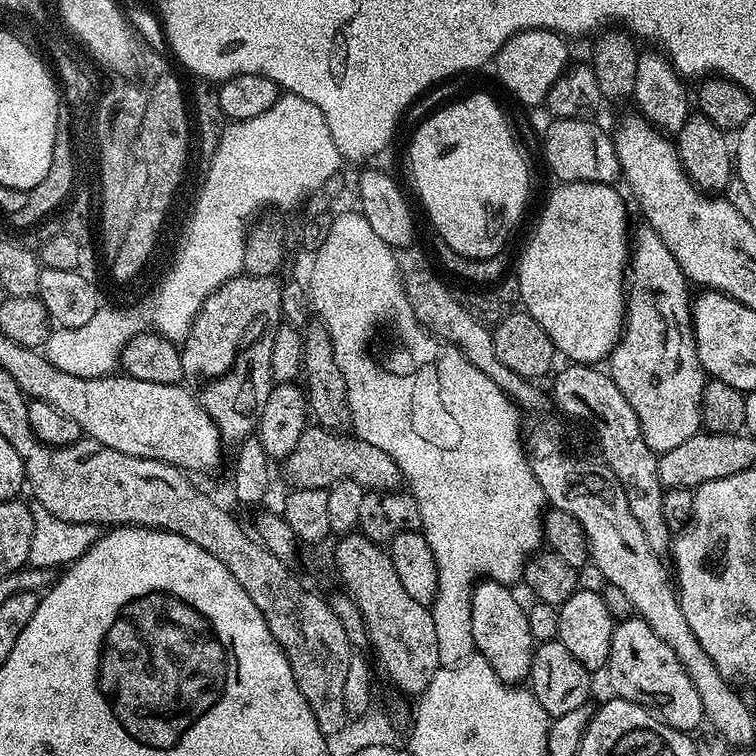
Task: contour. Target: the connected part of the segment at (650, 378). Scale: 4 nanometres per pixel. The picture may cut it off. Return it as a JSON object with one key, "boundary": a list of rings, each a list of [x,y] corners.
{"boundary":[[[653,228],[635,229],[630,248],[624,331],[612,349],[610,375],[618,390],[626,394],[626,402],[634,406],[646,446],[659,454],[674,450],[674,446],[701,431],[700,403],[706,373],[698,358],[696,331],[692,329],[694,304],[690,296],[688,300],[688,277]]]}

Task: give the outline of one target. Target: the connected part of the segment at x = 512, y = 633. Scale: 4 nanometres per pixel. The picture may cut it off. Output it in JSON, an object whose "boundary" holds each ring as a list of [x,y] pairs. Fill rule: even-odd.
{"boundary":[[[484,580],[472,590],[472,642],[477,653],[484,656],[498,678],[511,685],[529,679],[532,671],[534,641],[525,605],[516,601],[513,589],[506,584]]]}

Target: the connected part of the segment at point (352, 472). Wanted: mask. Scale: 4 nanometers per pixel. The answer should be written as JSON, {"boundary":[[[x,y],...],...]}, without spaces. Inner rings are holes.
{"boundary":[[[321,426],[305,428],[302,438],[298,438],[298,446],[289,456],[283,457],[284,476],[297,488],[331,488],[339,480],[357,480],[372,490],[390,492],[399,489],[402,484],[400,468],[386,454],[386,450],[378,450],[378,446],[370,446],[370,442],[361,440],[355,434],[341,434]]]}

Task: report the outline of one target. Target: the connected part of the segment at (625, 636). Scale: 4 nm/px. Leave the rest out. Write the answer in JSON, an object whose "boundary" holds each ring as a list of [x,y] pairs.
{"boundary":[[[622,620],[613,627],[607,672],[608,684],[619,699],[642,705],[649,712],[656,713],[671,728],[692,734],[700,723],[705,723],[702,698],[698,698],[698,690],[694,690],[690,674],[686,674],[674,650],[666,646],[666,642],[645,620]]]}

